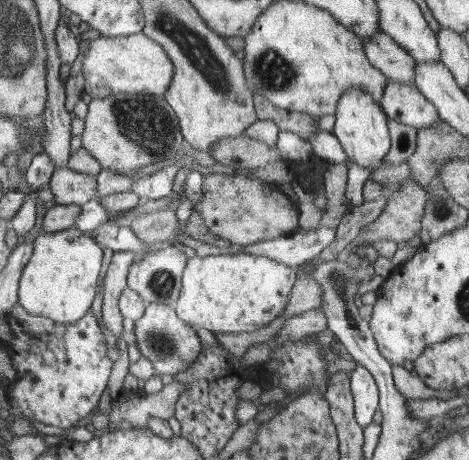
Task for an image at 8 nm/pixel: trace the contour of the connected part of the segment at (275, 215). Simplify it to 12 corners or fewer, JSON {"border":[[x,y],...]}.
{"border":[[252,176],[205,178],[196,211],[235,245],[300,227],[298,203]]}

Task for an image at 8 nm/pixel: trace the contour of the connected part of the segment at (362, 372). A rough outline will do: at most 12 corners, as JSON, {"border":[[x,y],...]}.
{"border":[[368,368],[351,372],[355,416],[369,426],[380,408],[380,388]]}

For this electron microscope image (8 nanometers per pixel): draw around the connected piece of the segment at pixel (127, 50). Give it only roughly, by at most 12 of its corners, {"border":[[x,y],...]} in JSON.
{"border":[[144,32],[91,34],[85,93],[164,95],[174,67]]}

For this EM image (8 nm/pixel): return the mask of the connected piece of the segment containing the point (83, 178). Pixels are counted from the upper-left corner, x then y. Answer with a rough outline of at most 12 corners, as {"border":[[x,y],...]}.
{"border":[[55,169],[49,188],[57,205],[97,198],[97,177]]}

